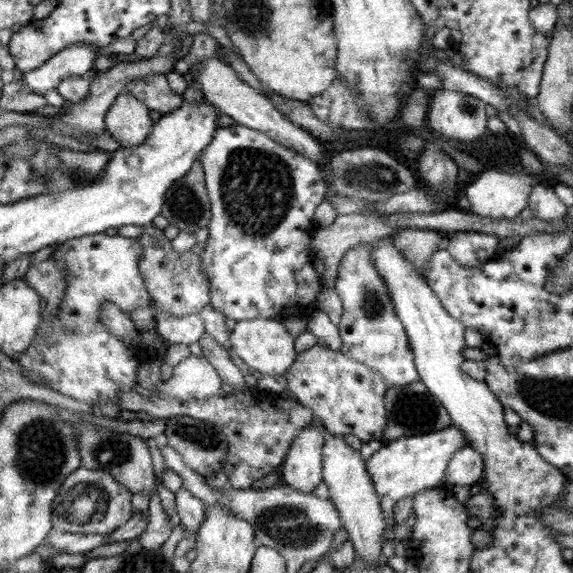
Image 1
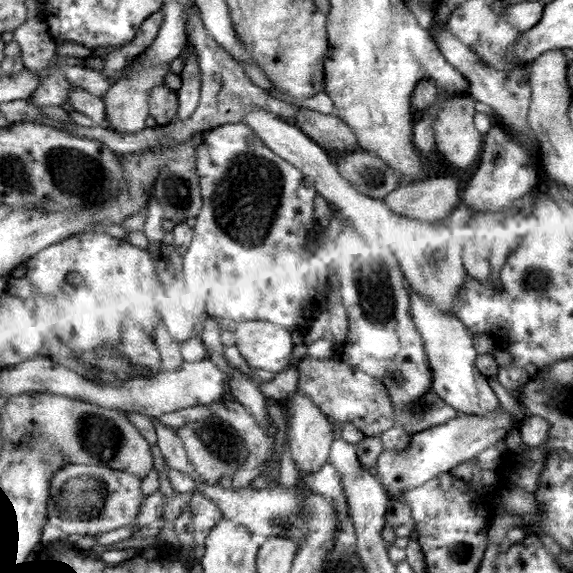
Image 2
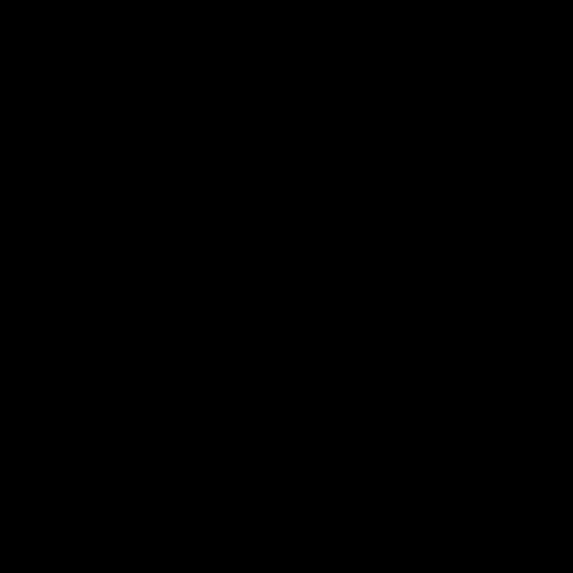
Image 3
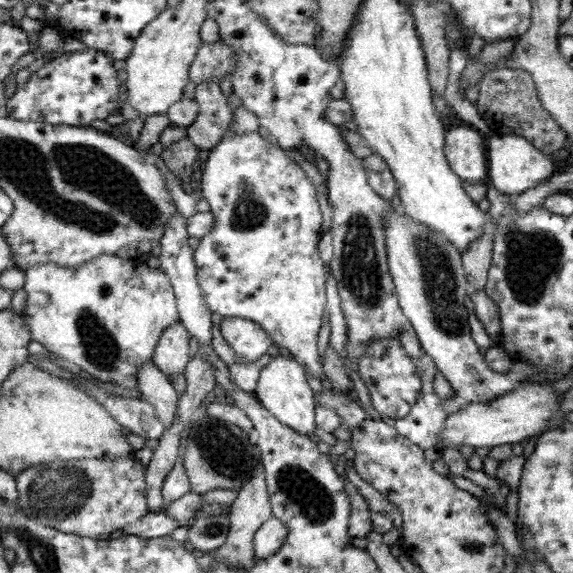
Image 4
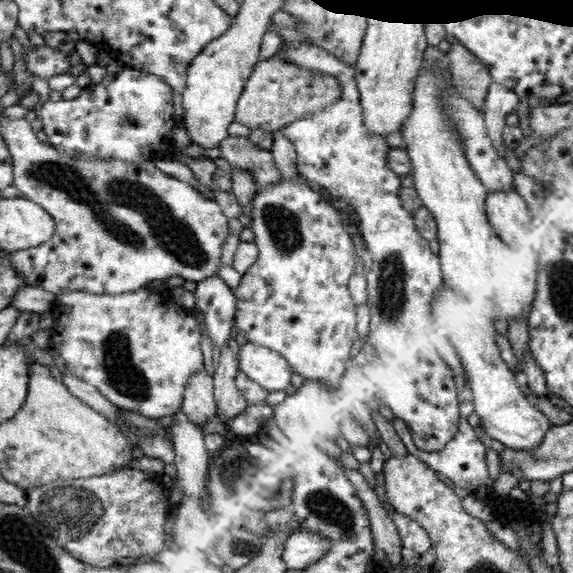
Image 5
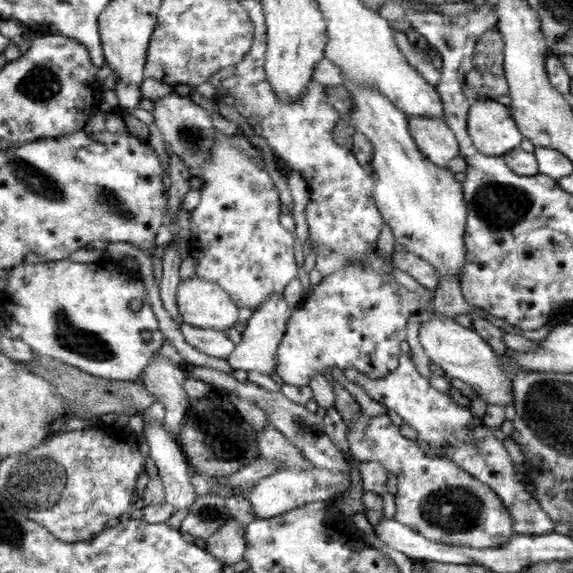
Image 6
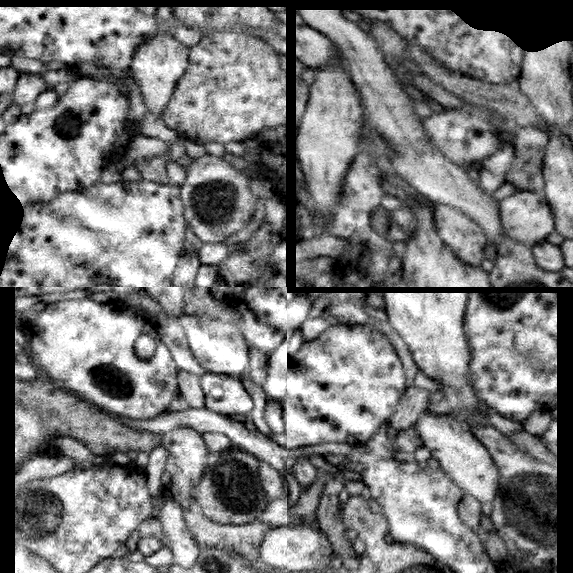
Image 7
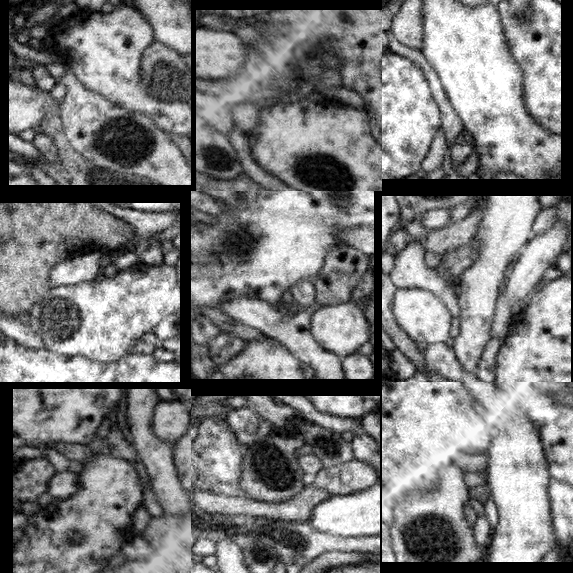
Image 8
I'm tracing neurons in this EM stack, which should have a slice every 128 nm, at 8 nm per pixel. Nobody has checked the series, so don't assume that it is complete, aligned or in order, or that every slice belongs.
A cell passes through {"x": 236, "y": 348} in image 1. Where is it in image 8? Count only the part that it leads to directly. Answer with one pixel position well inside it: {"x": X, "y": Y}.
{"x": 417, "y": 312}

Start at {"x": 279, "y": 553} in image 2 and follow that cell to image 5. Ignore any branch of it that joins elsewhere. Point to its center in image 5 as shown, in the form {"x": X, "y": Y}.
{"x": 303, "y": 548}

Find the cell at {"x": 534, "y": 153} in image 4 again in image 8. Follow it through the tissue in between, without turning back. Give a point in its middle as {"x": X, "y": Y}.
{"x": 339, "y": 328}

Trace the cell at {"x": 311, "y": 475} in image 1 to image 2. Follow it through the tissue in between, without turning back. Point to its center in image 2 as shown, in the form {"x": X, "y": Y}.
{"x": 309, "y": 433}

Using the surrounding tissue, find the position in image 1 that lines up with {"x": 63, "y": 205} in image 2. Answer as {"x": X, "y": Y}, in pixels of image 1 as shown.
{"x": 70, "y": 204}

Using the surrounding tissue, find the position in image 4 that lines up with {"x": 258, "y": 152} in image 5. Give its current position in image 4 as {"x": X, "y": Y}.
{"x": 215, "y": 117}

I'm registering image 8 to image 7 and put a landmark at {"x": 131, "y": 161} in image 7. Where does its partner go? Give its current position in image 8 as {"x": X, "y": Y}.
{"x": 147, "y": 532}

